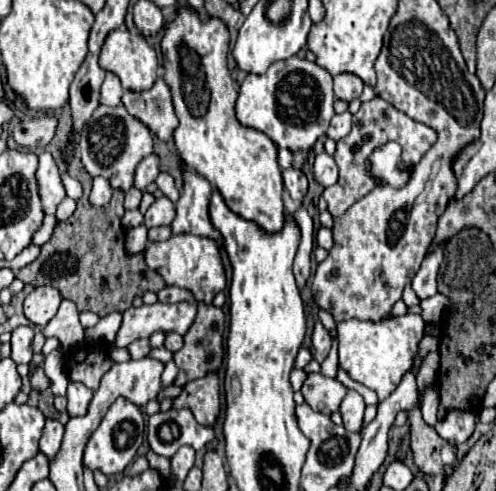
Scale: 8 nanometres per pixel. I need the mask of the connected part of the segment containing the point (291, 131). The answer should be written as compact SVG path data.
M297 55L273 63L263 75L249 73L239 87L237 119L245 127L253 127L271 137L277 147L289 151L309 151L327 131L333 111L333 77L327 69Z

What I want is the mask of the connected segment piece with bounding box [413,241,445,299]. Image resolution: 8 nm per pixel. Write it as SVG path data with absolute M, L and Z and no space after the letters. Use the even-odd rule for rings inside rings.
M445 241L437 243L433 247L433 251L425 255L425 259L413 279L413 289L419 295L419 299L427 299L437 293L437 273L439 273L439 265L443 259L443 251L445 251Z

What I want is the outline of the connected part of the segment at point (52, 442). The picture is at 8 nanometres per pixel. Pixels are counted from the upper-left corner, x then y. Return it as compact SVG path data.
M47 419L45 429L43 429L43 437L41 437L39 451L41 451L49 461L53 461L55 455L59 453L59 449L61 449L61 441L63 441L63 425L61 425L59 421Z

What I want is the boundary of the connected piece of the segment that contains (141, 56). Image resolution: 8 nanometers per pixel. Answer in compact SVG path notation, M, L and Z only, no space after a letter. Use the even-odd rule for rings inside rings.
M119 27L119 29L113 29L107 37L105 37L105 43L101 47L101 53L99 53L99 65L105 69L105 71L111 71L115 73L123 87L125 89L131 89L131 91L145 91L145 89L151 89L155 79L157 79L157 53L155 49L137 33L131 33L127 31L125 27Z

